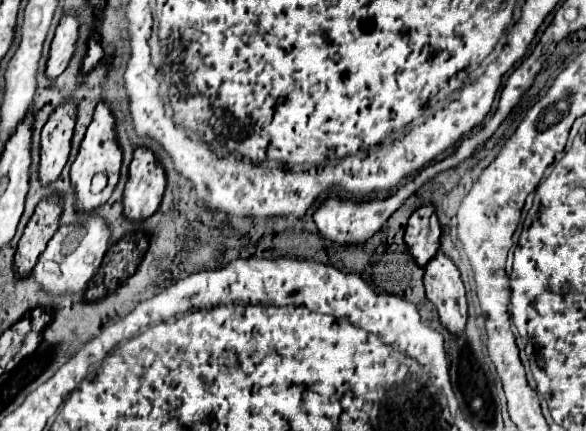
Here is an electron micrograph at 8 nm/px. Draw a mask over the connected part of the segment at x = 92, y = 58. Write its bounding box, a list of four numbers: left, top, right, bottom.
[84,36,104,72]

